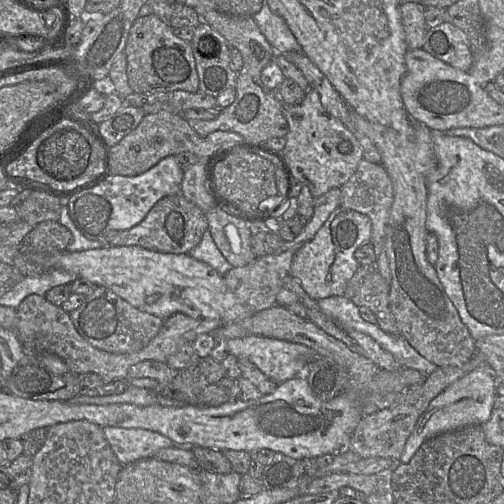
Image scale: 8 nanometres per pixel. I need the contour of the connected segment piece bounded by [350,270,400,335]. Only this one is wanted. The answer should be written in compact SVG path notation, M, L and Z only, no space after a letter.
M375 270L369 273L350 299L357 306L371 309L377 325L386 333L400 335L395 317L389 303L390 283Z

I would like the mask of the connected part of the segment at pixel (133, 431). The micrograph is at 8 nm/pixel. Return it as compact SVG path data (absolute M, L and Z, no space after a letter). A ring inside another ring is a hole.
M102 427L111 449L124 466L144 458L153 458L158 451L176 446L168 437L142 428Z

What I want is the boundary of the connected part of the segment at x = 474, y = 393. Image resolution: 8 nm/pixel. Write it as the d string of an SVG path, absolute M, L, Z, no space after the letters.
M478 368L449 385L430 401L425 411L418 418L405 443L399 461L401 463L409 462L424 442L437 435L462 427L482 426L486 423L494 410L497 384L497 378L489 368Z

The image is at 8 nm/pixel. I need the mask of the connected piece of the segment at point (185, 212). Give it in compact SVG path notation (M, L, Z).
M179 193L159 200L139 224L127 230L110 231L105 239L111 246L135 245L162 253L189 254L207 229L206 214Z

